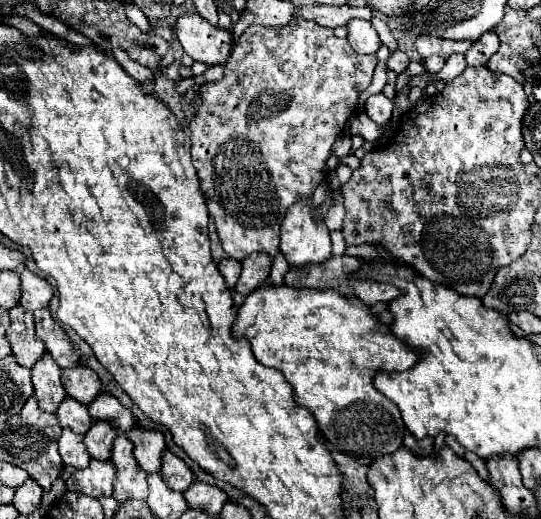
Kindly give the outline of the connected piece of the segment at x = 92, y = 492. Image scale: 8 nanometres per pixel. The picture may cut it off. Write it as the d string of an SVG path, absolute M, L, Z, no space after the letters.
M91 459L89 467L77 471L67 479L67 487L69 491L79 491L89 497L99 495L109 497L113 493L113 481L115 481L115 465L111 461Z

